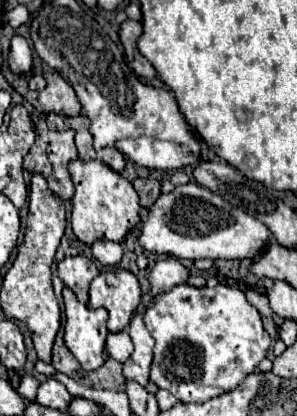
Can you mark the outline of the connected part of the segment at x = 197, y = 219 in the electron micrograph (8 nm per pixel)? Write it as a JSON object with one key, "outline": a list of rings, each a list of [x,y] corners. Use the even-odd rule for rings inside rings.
{"outline":[[[196,182],[176,186],[170,194],[162,194],[152,208],[148,208],[146,220],[142,222],[140,244],[156,254],[174,254],[178,258],[222,258],[222,260],[240,260],[256,258],[272,242],[272,234],[262,222],[236,210],[218,194],[212,194],[208,188],[202,188]]]}

